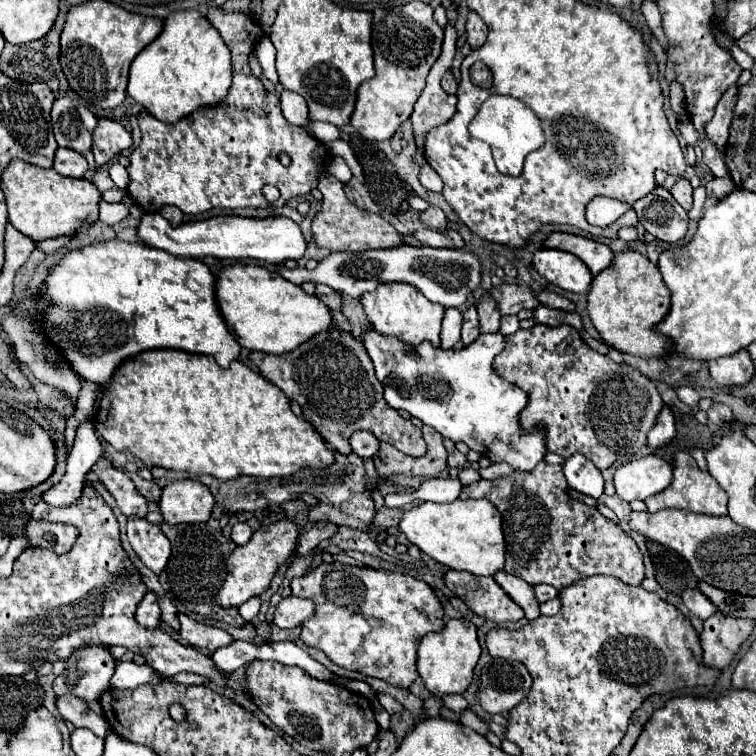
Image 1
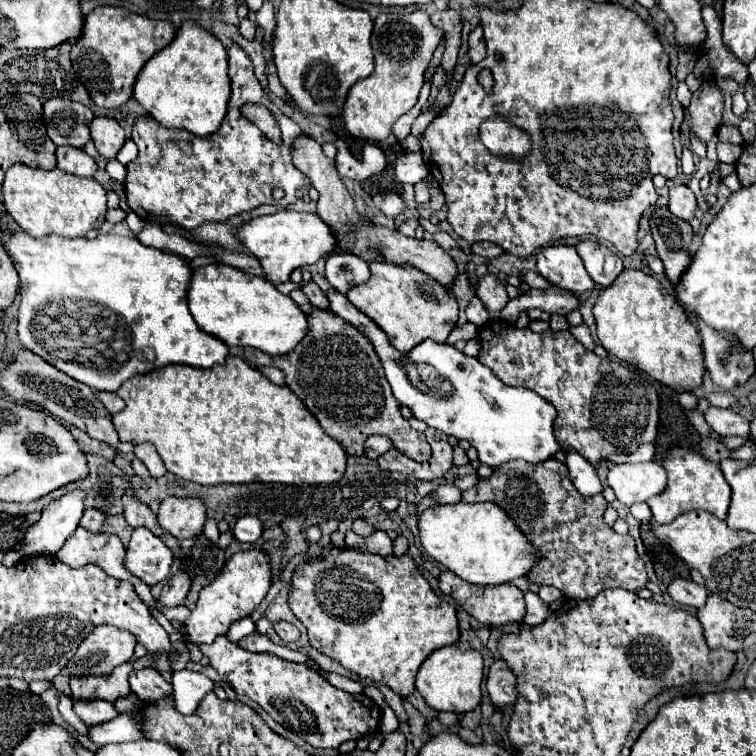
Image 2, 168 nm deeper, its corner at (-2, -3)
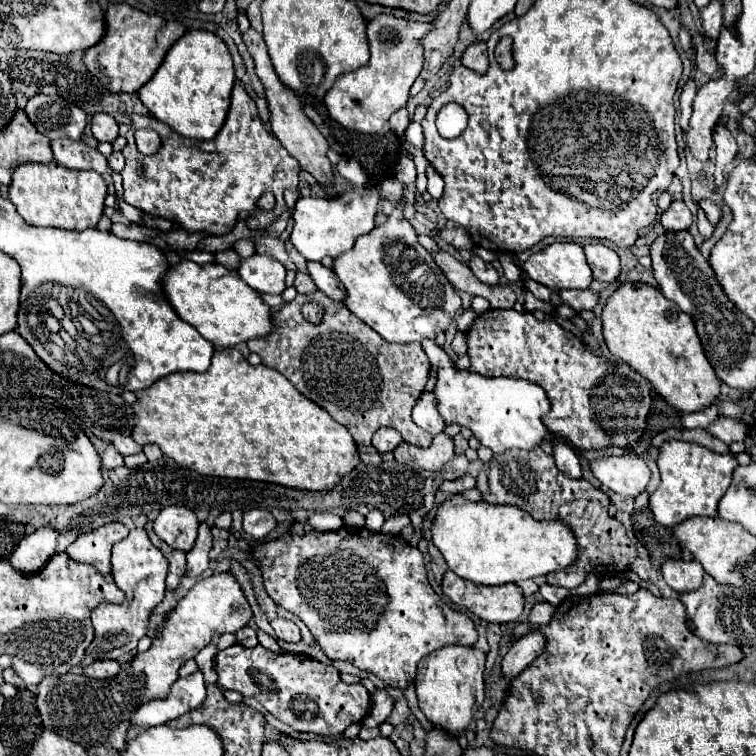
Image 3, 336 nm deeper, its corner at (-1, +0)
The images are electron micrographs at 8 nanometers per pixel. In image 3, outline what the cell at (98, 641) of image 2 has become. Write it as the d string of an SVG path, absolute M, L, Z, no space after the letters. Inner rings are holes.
M144 528L132 530L124 540L114 544L112 548L112 576L116 586L126 594L126 600L122 604L106 604L102 602L92 612L92 624L94 624L94 640L88 654L100 658L100 660L116 660L116 658L132 658L136 650L136 644L142 636L146 636L148 630L148 618L152 610L164 600L164 580L166 580L168 564L162 552L150 542L148 532Z

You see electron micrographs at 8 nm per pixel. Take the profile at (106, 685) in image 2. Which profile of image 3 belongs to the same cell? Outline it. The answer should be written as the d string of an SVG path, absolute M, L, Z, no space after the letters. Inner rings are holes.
M98 660L86 666L84 672L86 676L92 676L92 678L114 678L120 672L120 664L114 660Z

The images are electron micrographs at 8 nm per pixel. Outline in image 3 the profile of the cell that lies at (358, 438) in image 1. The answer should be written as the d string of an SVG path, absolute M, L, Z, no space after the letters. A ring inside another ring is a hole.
M380 428L372 438L372 444L378 452L392 452L400 442L402 442L402 436L394 428Z

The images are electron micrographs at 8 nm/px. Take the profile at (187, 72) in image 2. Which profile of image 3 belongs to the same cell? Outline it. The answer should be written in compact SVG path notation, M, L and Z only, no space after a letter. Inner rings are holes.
M190 30L170 48L156 76L138 90L138 96L150 114L174 132L194 140L210 140L226 120L234 80L232 58L222 38L206 30Z

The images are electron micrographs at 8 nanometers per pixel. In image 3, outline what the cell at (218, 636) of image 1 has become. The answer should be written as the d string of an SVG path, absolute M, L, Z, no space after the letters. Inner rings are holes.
M232 644L218 652L214 660L218 666L220 688L256 698L272 716L298 732L340 736L350 724L358 724L368 716L370 692L364 684L344 684L334 666L322 664L314 658L278 654L262 646L244 648Z

